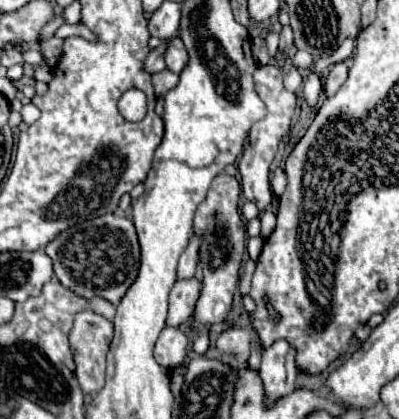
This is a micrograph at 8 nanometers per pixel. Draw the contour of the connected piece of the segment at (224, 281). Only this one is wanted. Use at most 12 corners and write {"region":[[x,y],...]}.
{"region":[[213,179],[195,211],[205,275],[195,329],[227,319],[245,255],[239,181]]}

